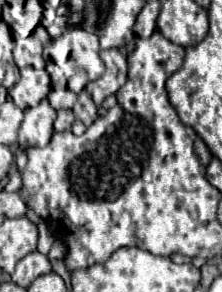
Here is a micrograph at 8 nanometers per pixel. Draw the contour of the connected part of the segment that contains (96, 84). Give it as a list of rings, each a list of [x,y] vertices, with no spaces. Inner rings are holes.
[[[118,49],[100,51],[100,59],[106,65],[106,73],[100,79],[86,85],[86,91],[92,95],[96,105],[100,105],[104,97],[116,93],[126,83],[126,69],[128,69],[126,57]]]

